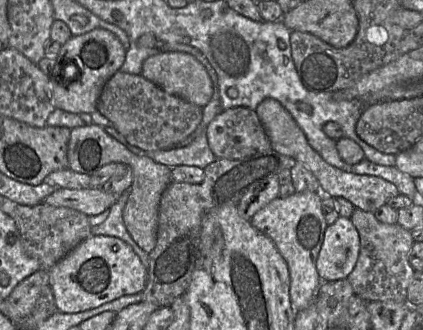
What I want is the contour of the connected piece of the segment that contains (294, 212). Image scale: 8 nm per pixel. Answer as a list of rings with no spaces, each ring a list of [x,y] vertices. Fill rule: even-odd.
[[[295,192],[282,198],[277,197],[251,218],[251,224],[269,237],[287,263],[290,276],[290,300],[296,312],[315,302],[317,290],[323,283],[320,279],[316,260],[321,249],[327,223],[322,212],[321,192]]]

